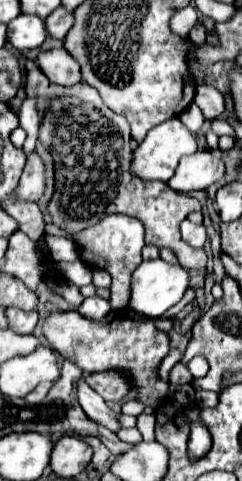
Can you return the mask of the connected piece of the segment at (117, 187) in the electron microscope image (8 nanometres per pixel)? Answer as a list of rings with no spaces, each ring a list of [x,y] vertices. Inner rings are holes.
[[[27,61],[27,87],[29,97],[37,99],[41,115],[39,139],[49,149],[55,161],[55,193],[49,203],[53,223],[79,233],[107,215],[123,213],[139,219],[145,225],[145,243],[155,247],[169,247],[179,263],[189,269],[205,269],[205,249],[195,249],[181,239],[179,223],[189,213],[199,211],[197,199],[173,191],[163,181],[143,181],[131,173],[133,149],[131,131],[123,115],[113,113],[101,95],[87,83],[61,87],[51,83],[35,61]]]

